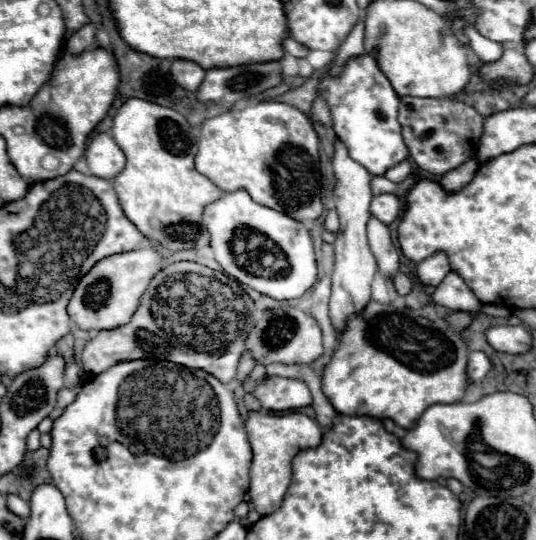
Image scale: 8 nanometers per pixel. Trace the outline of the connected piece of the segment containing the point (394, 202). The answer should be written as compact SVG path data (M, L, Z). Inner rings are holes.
M375 195L371 201L371 213L383 221L393 223L403 209L403 201L397 195Z

